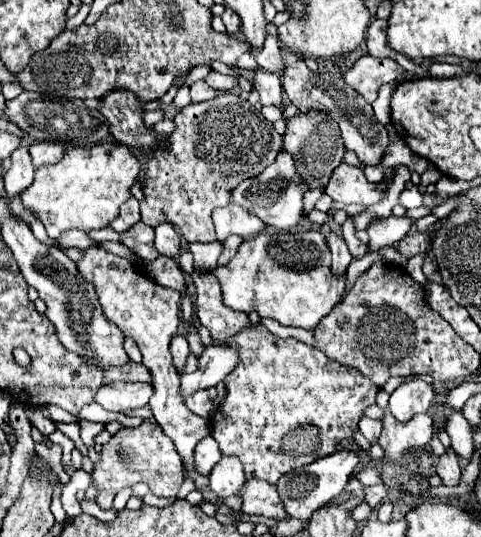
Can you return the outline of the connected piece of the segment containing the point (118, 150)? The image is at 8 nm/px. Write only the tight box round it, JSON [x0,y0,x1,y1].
[21,143,139,239]

